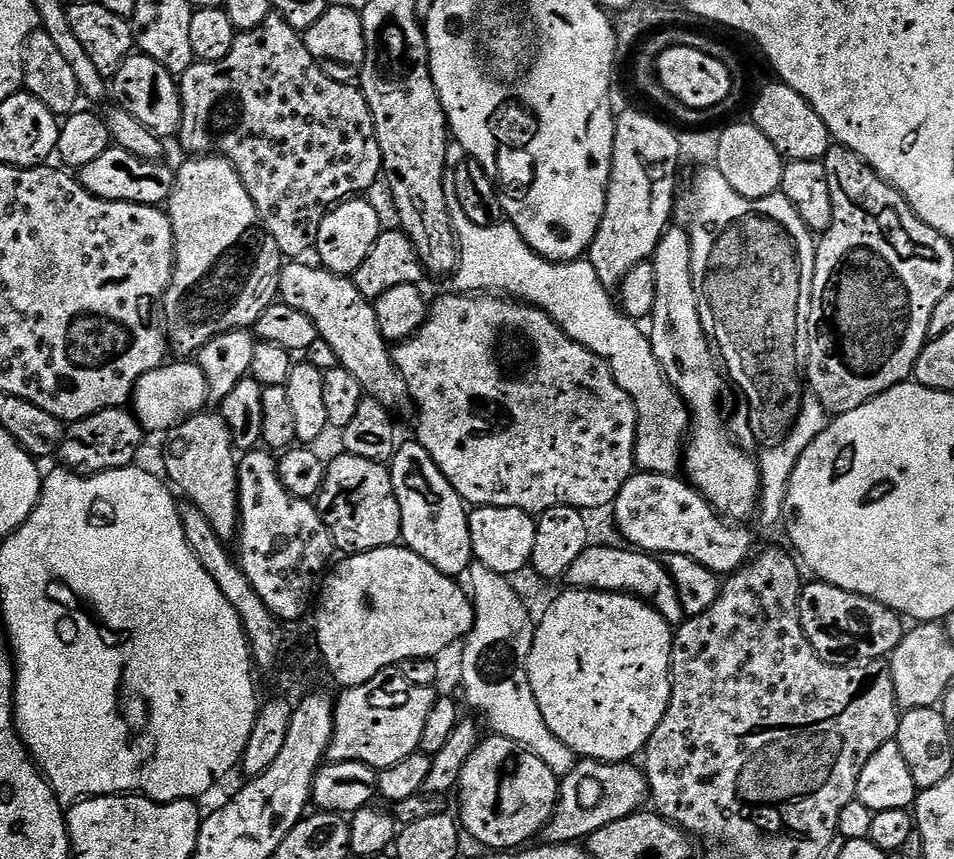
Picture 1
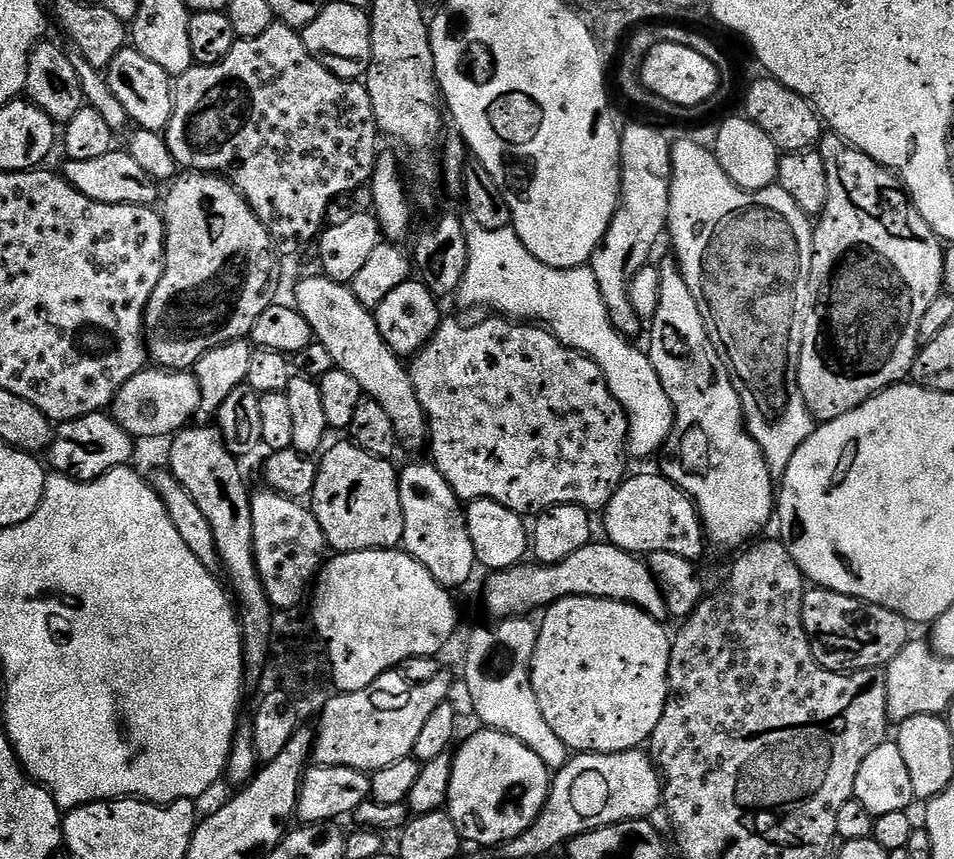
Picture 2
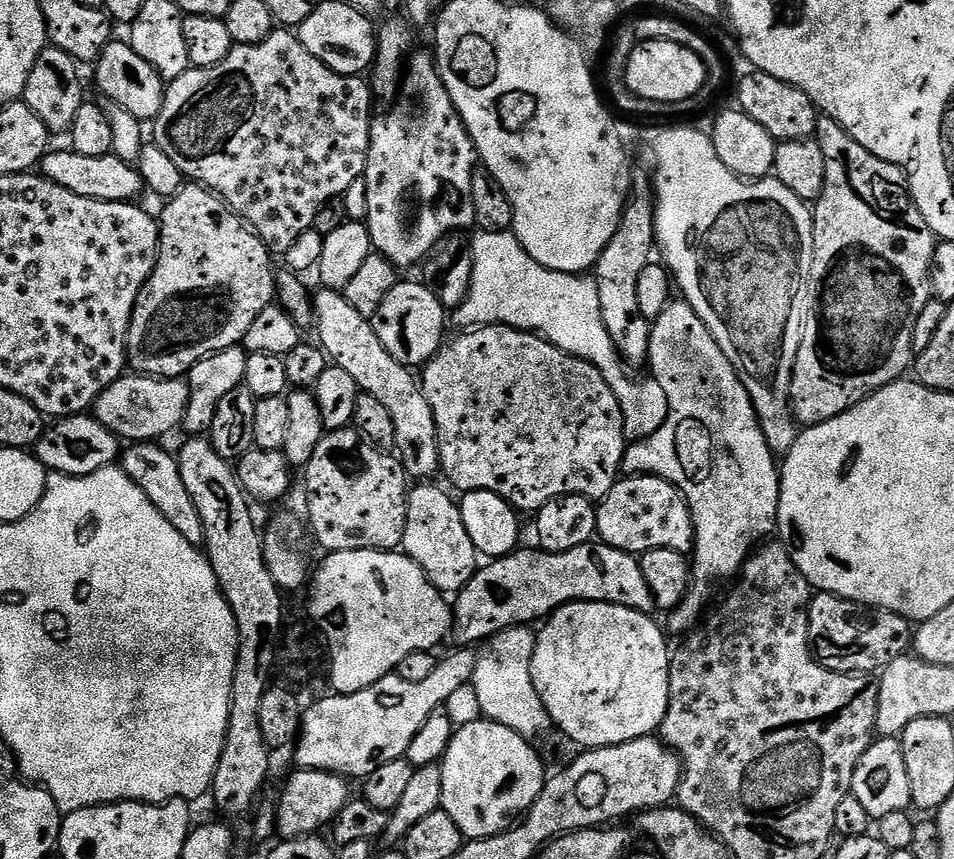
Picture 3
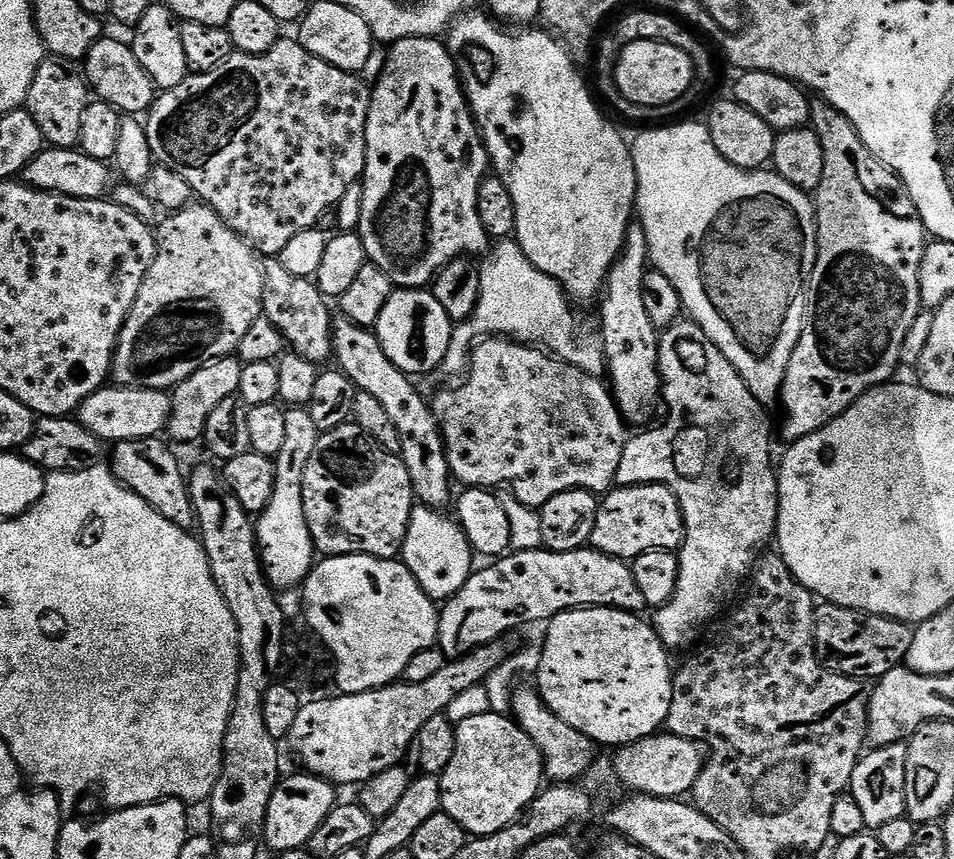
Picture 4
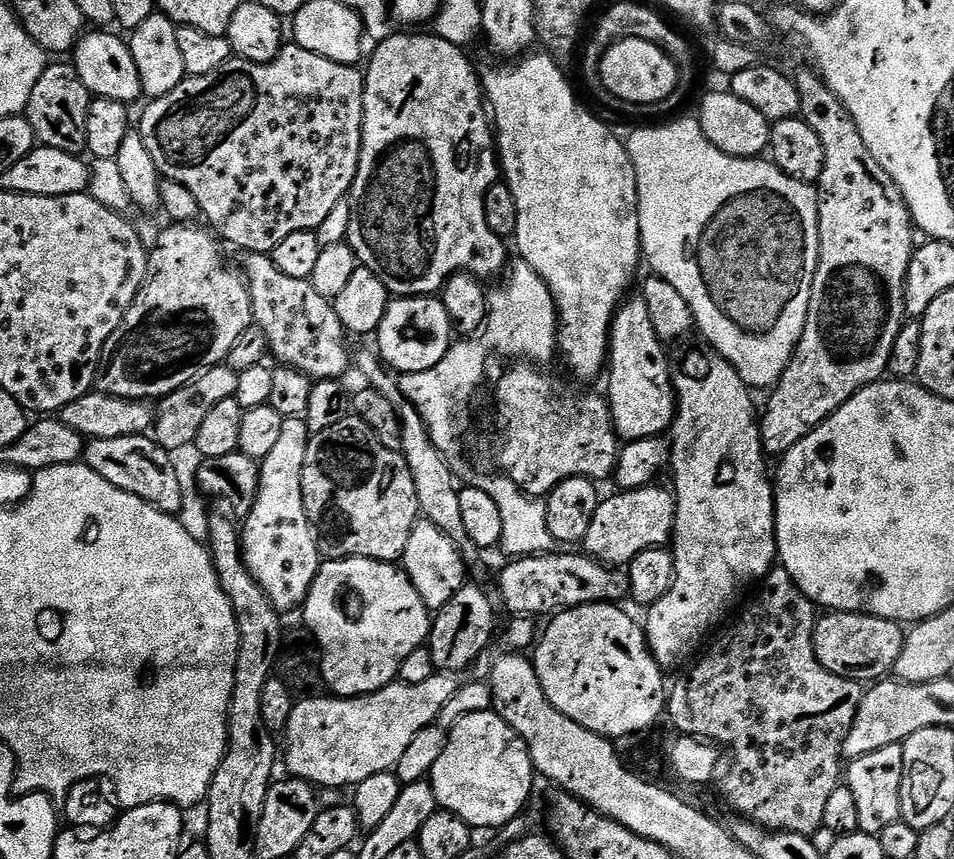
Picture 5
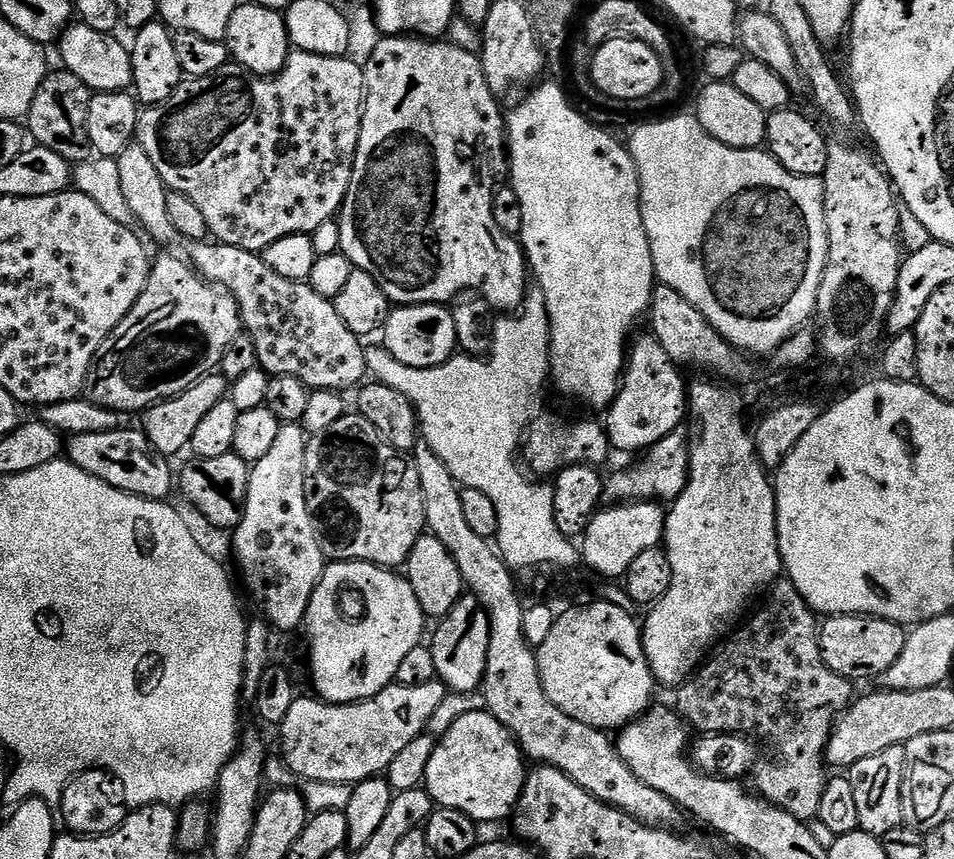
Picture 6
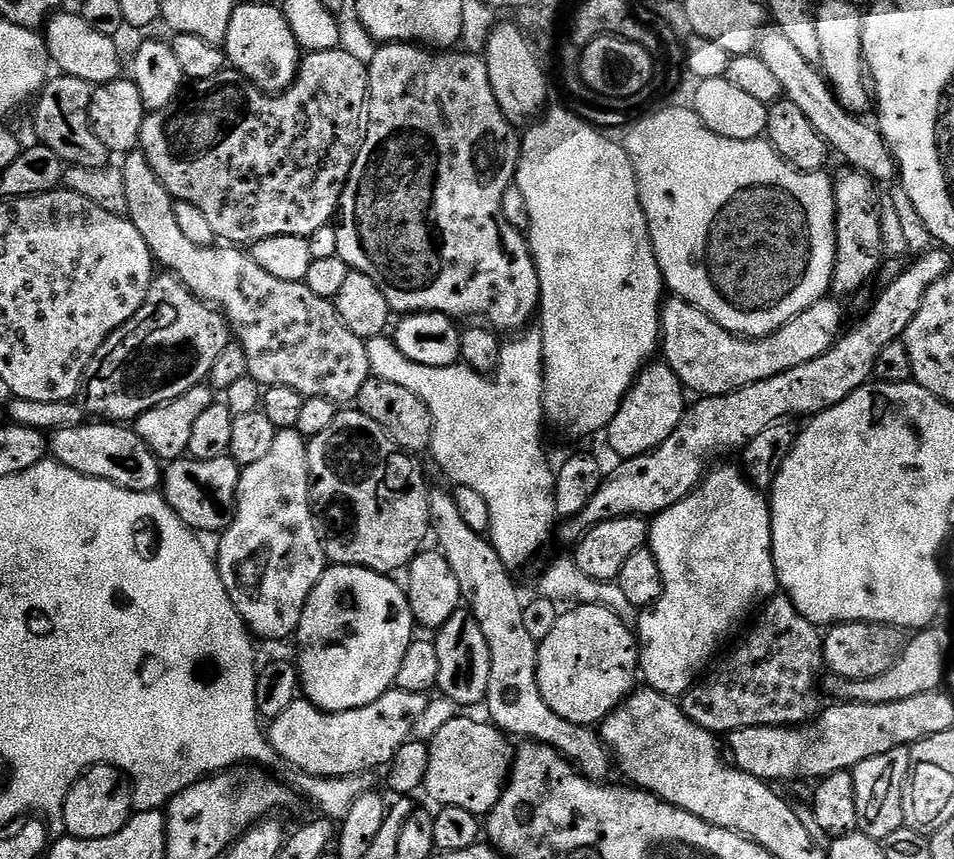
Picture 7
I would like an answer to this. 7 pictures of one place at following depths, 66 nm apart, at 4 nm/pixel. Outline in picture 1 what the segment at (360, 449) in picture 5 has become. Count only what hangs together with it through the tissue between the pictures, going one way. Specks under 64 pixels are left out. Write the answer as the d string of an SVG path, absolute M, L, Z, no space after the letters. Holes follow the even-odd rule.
M339 455L327 461L328 473L318 497L320 517L326 522L337 549L344 554L355 554L399 545L402 540L402 514L398 510L398 498L394 494L391 471L379 460Z

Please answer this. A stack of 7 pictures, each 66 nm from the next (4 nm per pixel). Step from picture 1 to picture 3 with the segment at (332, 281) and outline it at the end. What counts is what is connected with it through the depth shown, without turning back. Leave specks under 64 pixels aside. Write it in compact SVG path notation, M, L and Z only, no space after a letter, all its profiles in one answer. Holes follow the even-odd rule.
M320 290L314 296L314 329L320 335L319 347L335 367L346 370L354 382L358 382L361 393L378 398L394 421L396 435L395 455L404 466L405 472L416 482L428 482L435 472L441 471L438 434L434 422L434 410L424 396L423 387L411 371L397 362L382 346L378 334L372 329L369 317L358 314L354 306L340 290Z

